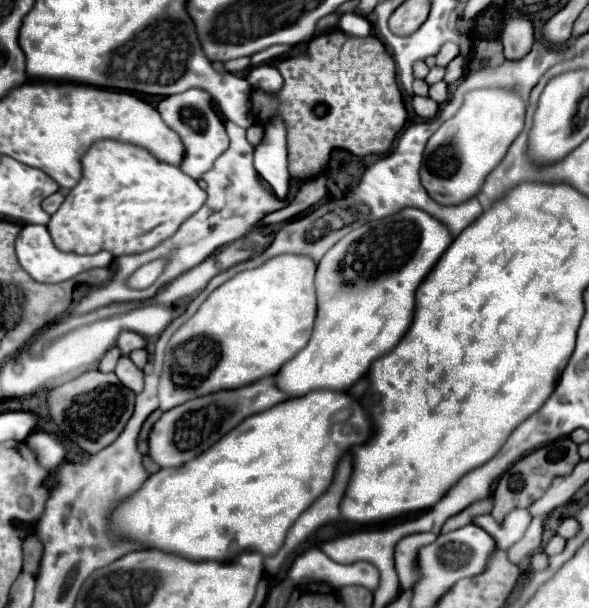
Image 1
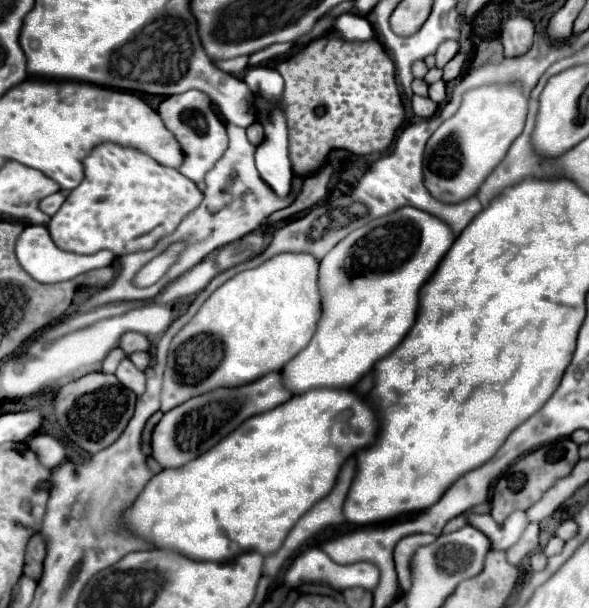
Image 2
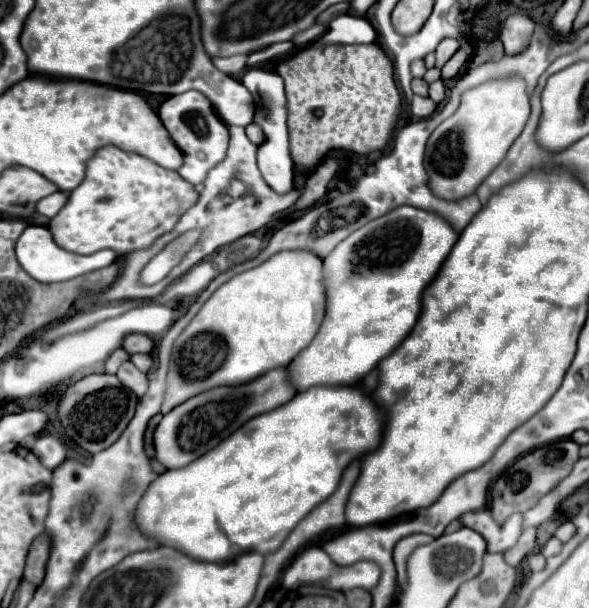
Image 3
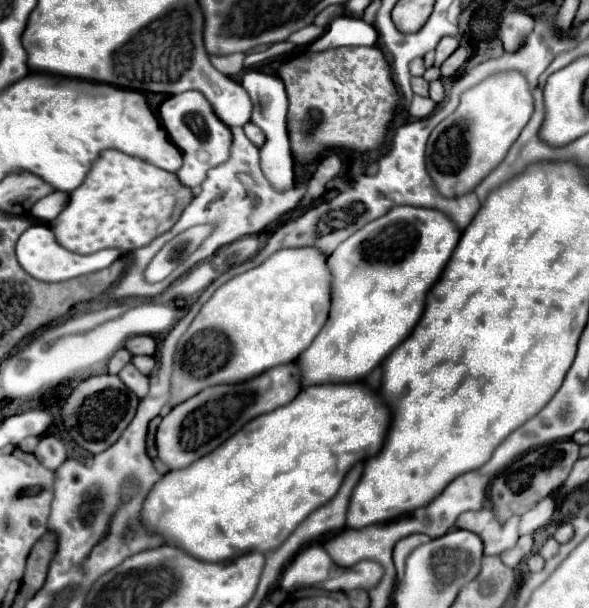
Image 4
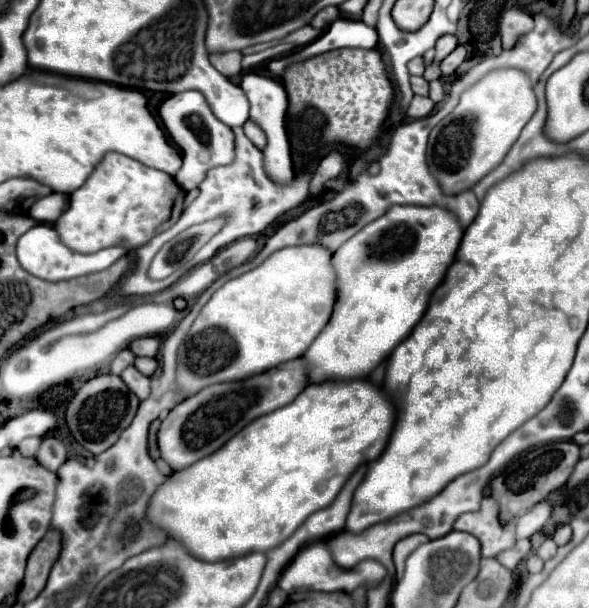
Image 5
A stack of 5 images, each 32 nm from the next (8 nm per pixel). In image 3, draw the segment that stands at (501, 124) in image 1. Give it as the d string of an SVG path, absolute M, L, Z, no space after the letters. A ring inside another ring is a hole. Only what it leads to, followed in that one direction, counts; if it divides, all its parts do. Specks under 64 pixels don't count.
M508 76L508 78L496 78L488 80L468 92L462 94L462 102L454 116L446 118L428 138L426 144L426 158L424 166L430 176L430 188L436 196L444 200L460 200L468 194L472 194L482 180L504 160L508 148L512 142L520 136L526 120L530 116L530 94L526 90L526 82L520 76Z

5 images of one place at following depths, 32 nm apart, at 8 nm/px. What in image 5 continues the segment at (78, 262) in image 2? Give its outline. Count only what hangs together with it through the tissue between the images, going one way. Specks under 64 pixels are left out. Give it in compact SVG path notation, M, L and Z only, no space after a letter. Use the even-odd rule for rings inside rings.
M40 224L40 226L28 230L18 240L18 262L22 264L22 268L26 272L30 272L32 276L38 276L42 280L52 280L52 282L84 276L84 274L90 274L90 272L100 272L104 268L110 268L116 260L120 260L126 254L128 254L128 250L124 246L110 246L110 248L98 250L94 254L72 252L66 244L60 242L60 236L58 236L58 232L54 232L52 224Z

